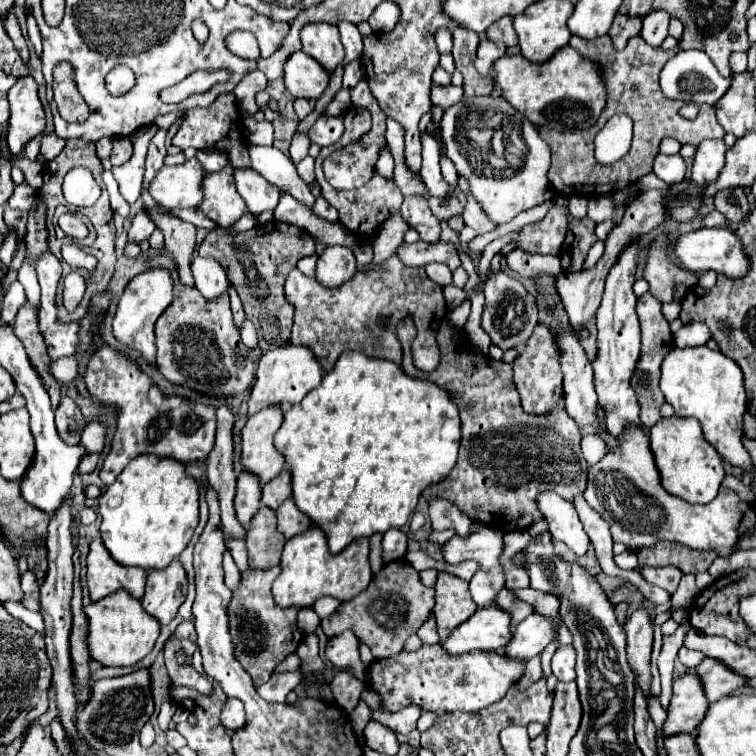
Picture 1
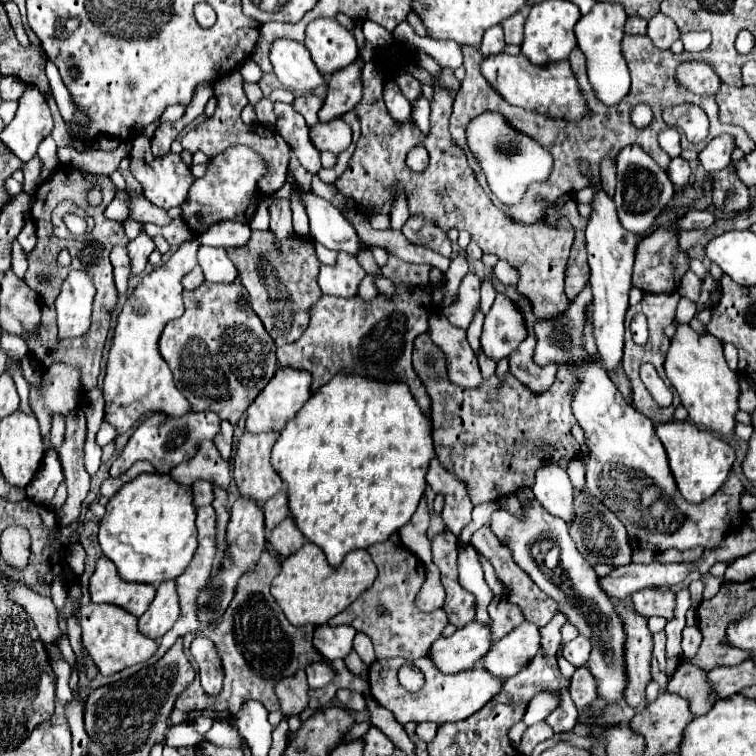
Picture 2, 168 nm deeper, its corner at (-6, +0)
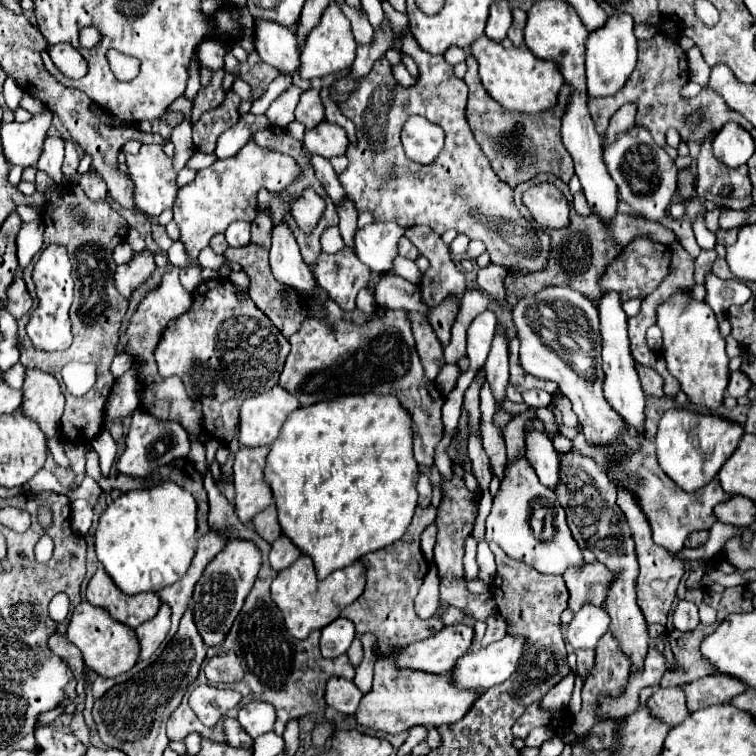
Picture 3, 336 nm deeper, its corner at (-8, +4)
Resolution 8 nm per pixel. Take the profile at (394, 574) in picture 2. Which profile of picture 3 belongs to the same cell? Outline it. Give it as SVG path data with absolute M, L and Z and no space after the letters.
M432 486L432 490L432 505L415 509L413 521L403 539L395 541L395 545L389 545L387 549L379 549L379 553L367 553L367 557L361 557L361 563L367 569L365 591L357 601L347 605L347 609L343 609L341 613L343 617L355 623L359 635L373 633L377 637L379 655L387 653L387 649L395 645L411 645L415 641L423 641L439 633L439 629L443 627L443 623L437 617L431 617L427 621L417 617L415 607L413 607L413 599L421 587L421 579L429 571L427 561L433 560L436 543L437 526L433 521L435 521L435 507L440 505L443 494L437 486Z

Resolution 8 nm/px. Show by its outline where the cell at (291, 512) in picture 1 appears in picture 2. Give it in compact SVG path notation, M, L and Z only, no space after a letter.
M289 515L287 519L283 519L283 521L271 531L269 541L271 541L273 547L279 551L281 557L287 557L287 555L295 553L307 539L305 539L305 535L297 529L293 517Z

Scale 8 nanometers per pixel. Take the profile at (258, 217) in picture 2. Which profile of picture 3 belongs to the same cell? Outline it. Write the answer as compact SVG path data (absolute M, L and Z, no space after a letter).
M373 223L373 225L367 225L355 233L355 253L371 269L373 277L385 275L393 269L393 261L399 255L397 243L403 237L403 233L405 233L405 229L395 223Z

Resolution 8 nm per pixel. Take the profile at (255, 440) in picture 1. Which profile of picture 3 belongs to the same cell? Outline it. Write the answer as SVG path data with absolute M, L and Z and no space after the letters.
M269 447L265 449L239 449L233 465L235 509L241 523L249 523L257 513L273 503L271 489L263 481L263 467Z

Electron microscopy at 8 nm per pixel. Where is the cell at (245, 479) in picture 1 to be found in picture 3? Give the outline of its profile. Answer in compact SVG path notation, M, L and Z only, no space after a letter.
M229 541L225 549L207 565L203 577L197 581L193 591L193 613L195 625L205 641L205 645L221 645L237 619L251 585L255 583L261 565L261 553L251 541Z

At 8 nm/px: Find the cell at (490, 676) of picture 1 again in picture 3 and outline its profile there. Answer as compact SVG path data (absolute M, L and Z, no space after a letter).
M379 657L375 661L375 679L373 689L363 695L361 705L355 711L355 719L359 725L383 731L383 733L401 733L409 731L415 725L425 727L439 727L445 723L455 723L467 709L471 701L481 693L467 693L459 689L451 689L447 685L447 675L433 675L433 673L415 673L411 669L395 669L387 657Z

